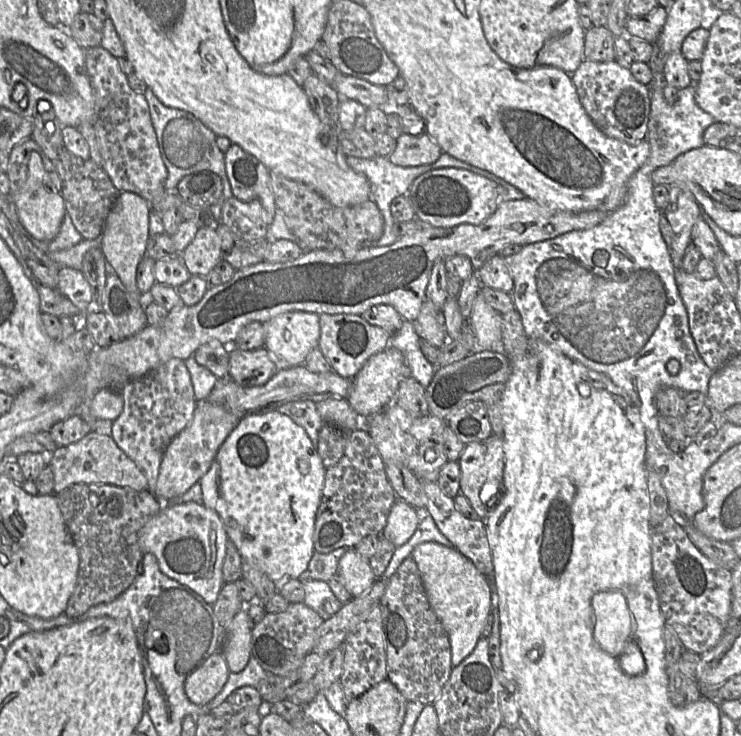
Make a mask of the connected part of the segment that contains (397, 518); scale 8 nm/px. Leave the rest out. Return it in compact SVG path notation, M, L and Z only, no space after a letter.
M398 499L390 511L381 535L392 542L396 548L406 544L417 530L421 514L422 511L416 510L404 500Z

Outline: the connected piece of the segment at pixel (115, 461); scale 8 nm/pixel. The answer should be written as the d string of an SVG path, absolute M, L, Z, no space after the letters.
M91 431L76 443L58 447L47 455L47 458L54 474L55 495L74 484L109 484L135 491L148 488L147 479L142 471L108 435Z

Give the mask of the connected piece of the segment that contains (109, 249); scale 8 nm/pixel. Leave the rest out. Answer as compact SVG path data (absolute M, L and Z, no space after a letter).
M121 191L106 219L101 234L101 250L106 261L114 269L126 289L142 301L145 301L145 298L137 287L136 272L139 263L146 256L146 245L150 236L150 212L151 206L143 197L134 192Z

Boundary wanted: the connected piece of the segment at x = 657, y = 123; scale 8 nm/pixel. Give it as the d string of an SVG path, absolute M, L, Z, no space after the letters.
M655 45L652 61L652 81L650 87L651 111L648 121L647 141L650 145L650 154L645 161L648 165L647 179L652 180L652 172L672 163L680 154L705 145L704 131L708 126L717 122L709 113L702 110L695 101L695 83L678 90L678 100L674 105L669 105L664 98L664 64Z

